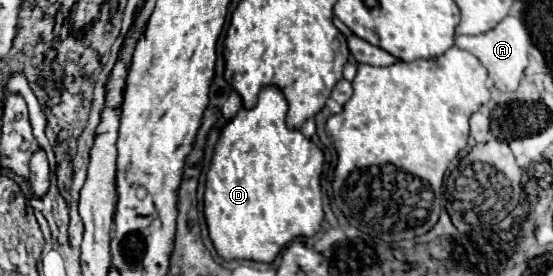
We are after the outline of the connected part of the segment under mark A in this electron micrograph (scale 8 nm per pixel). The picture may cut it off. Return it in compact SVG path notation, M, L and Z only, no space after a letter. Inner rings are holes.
M504 17L496 29L482 33L482 35L458 35L456 37L456 45L460 49L470 51L472 55L476 55L480 59L480 63L488 69L490 79L494 81L494 87L498 87L500 91L516 91L520 77L528 65L528 47L530 47L530 35L522 23L520 17Z

